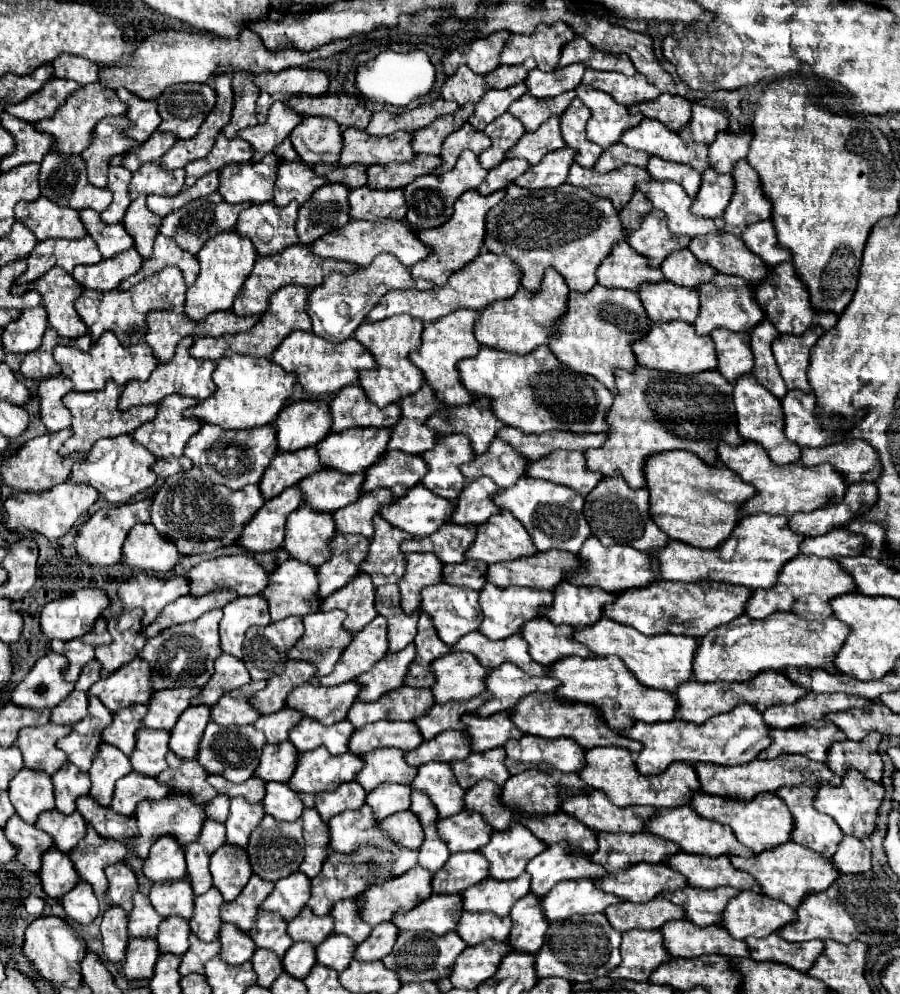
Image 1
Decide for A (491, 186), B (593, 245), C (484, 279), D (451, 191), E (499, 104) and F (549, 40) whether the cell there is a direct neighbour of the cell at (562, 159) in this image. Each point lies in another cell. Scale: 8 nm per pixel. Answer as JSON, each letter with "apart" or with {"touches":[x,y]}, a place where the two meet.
{"A":{"touches":[521,174]},"B":{"touches":[538,188]},"C":"apart","D":"apart","E":"apart","F":"apart"}

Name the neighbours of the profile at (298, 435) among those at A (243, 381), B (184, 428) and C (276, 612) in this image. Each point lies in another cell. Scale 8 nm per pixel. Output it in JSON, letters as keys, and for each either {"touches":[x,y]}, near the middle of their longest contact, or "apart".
{"A":{"touches":[279,411]},"B":"apart","C":"apart"}

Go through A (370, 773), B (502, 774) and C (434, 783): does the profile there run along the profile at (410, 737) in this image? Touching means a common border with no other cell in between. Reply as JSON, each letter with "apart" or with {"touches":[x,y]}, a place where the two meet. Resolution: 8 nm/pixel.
{"A":{"touches":[383,748]},"B":"apart","C":"apart"}

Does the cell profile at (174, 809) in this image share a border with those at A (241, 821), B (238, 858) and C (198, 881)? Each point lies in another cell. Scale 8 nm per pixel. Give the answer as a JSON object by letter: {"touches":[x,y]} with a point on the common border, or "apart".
{"A":"apart","B":"apart","C":{"touches":[197,836]}}

